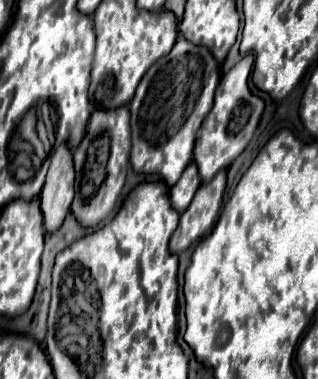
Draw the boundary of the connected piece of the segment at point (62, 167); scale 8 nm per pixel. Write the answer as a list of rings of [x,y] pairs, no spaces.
[[[60,146],[50,156],[50,170],[46,176],[44,190],[40,194],[44,228],[46,232],[56,232],[74,200],[74,164],[68,146]]]

